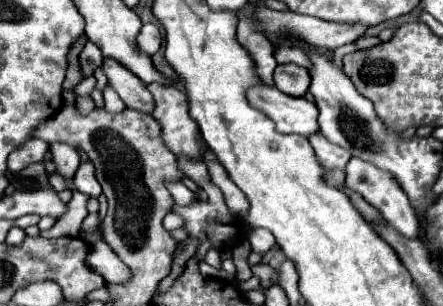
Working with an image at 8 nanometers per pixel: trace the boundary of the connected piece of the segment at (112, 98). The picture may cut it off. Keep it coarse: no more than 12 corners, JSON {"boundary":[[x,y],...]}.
{"boundary":[[104,89],[104,107],[122,111],[126,105],[114,89]]}

